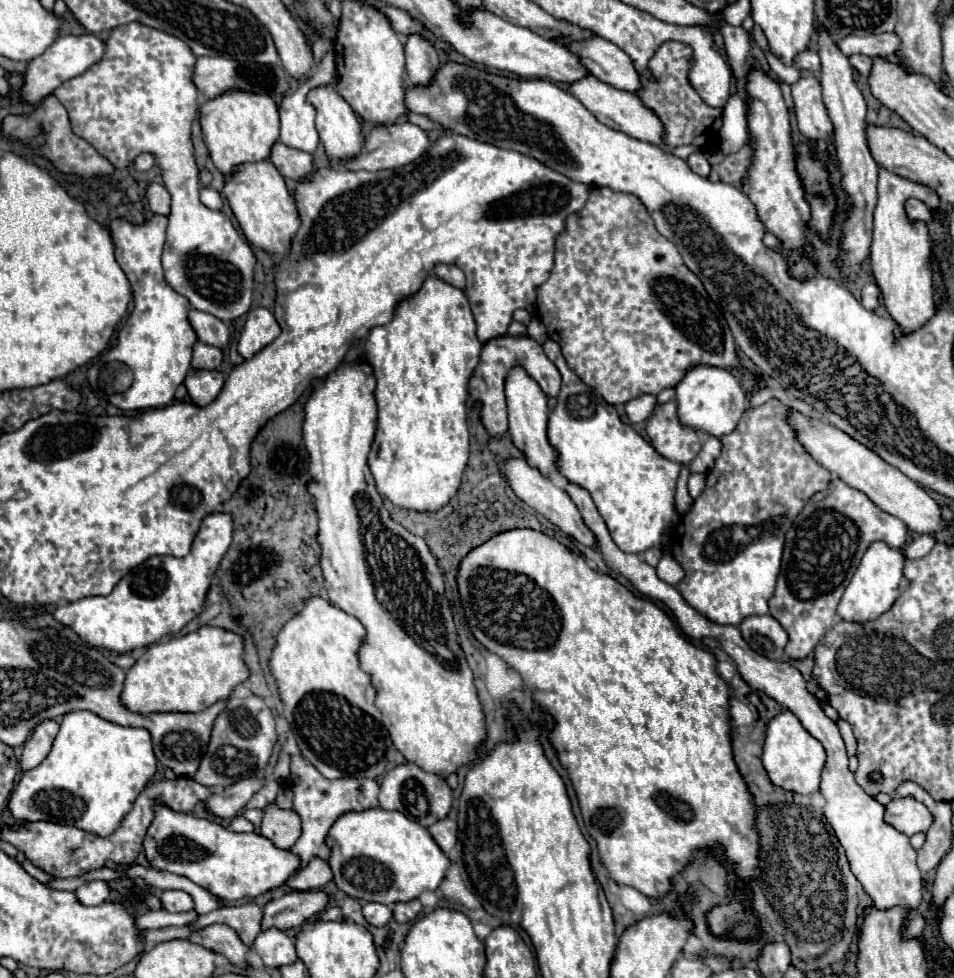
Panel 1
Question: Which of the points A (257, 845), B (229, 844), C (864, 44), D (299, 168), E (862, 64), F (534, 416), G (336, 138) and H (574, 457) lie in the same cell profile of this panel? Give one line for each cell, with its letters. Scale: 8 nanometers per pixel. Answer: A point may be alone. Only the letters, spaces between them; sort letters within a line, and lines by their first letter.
A B
C
D
E
F
G
H

